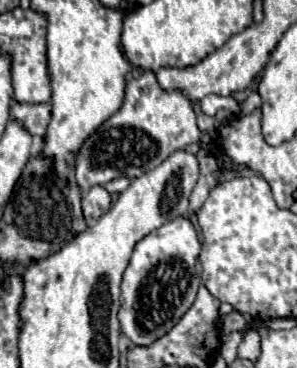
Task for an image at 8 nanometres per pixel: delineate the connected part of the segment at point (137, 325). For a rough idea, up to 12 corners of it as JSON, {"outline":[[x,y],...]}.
{"outline":[[185,216],[135,244],[121,330],[151,344],[193,306],[201,242]]}

